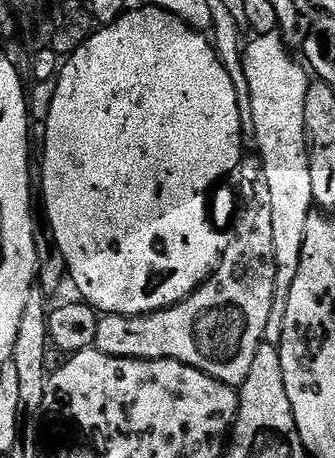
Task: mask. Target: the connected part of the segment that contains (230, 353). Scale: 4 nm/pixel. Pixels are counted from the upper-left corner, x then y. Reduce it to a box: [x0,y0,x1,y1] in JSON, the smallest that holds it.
[96,202,277,388]

